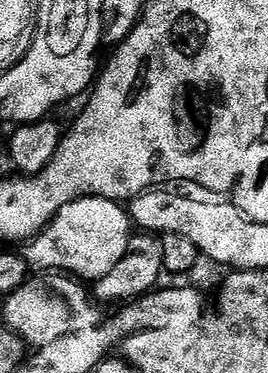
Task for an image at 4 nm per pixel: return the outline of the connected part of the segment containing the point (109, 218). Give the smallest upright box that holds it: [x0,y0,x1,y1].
[38,198,134,280]

